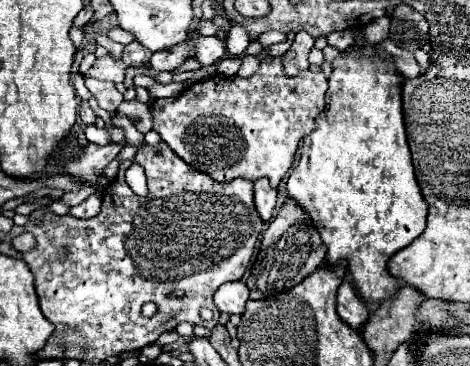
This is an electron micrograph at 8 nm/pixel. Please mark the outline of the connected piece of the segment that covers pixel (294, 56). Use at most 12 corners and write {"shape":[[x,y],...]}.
{"shape":[[298,32],[290,50],[282,56],[284,76],[306,70],[314,38]]}

